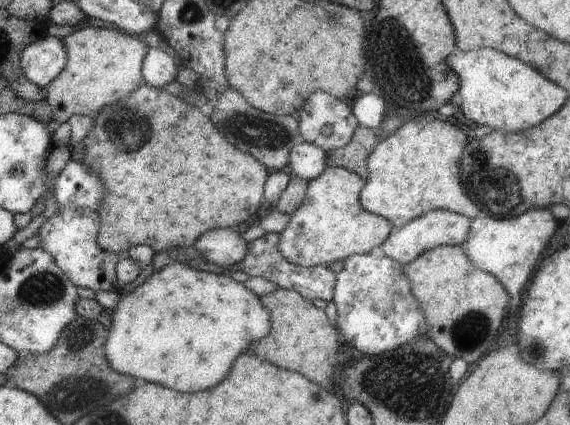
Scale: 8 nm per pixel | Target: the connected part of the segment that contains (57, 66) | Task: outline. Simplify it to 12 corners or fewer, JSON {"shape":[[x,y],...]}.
{"shape":[[45,34],[22,52],[22,71],[38,87],[69,62],[66,43]]}

